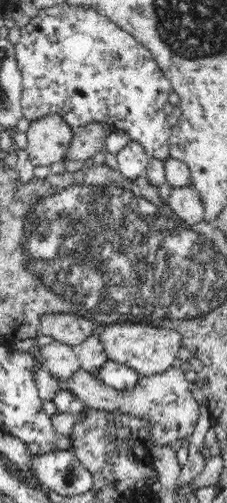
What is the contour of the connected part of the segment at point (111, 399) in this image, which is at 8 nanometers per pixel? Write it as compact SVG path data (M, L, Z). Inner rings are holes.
M171 366L164 373L156 376L140 376L134 387L121 391L102 384L96 377L81 368L68 381L59 383L59 385L62 390L72 391L78 400L86 404L88 410L124 413L144 420L150 426L148 434L150 434L151 445L168 446L176 453L184 443L189 443L200 417L200 407L190 393L190 383L186 381L183 372L184 368L176 369Z

